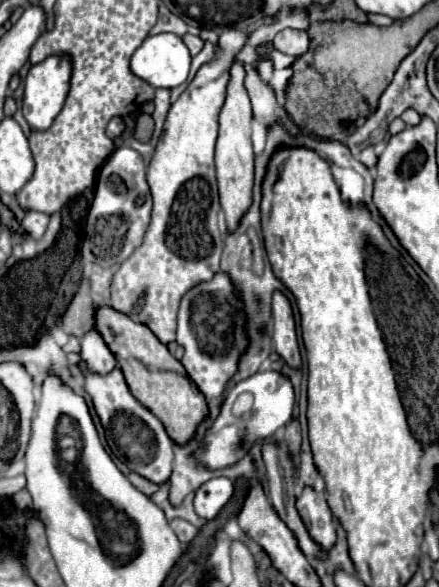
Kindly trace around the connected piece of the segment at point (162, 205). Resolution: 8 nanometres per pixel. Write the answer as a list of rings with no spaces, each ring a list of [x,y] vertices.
[[[223,31],[219,35],[217,59],[203,65],[189,87],[171,105],[165,119],[165,131],[147,167],[147,181],[153,195],[151,223],[143,243],[113,275],[111,307],[121,313],[131,313],[143,299],[143,309],[135,319],[147,325],[165,345],[175,341],[181,295],[195,287],[195,283],[207,281],[219,271],[223,237],[217,223],[219,195],[213,149],[217,139],[217,115],[223,107],[229,81],[229,67],[243,43],[243,31]]]

